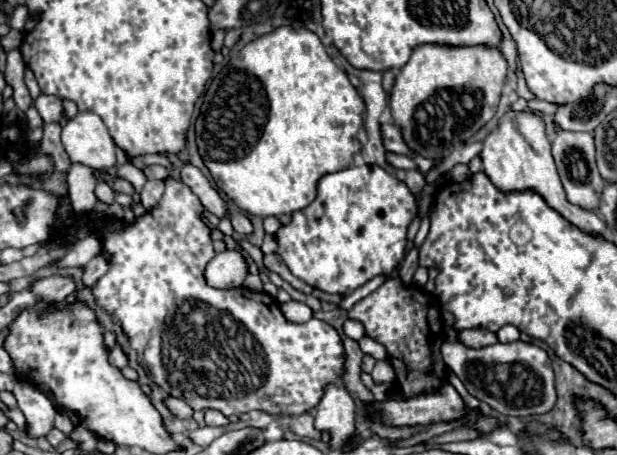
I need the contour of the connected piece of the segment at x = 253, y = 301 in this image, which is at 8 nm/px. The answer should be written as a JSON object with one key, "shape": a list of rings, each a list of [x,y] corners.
{"shape":[[[166,179],[166,191],[162,195],[162,199],[150,209],[146,211],[144,215],[136,217],[134,223],[126,223],[124,219],[112,219],[112,217],[92,217],[88,219],[88,227],[92,229],[92,233],[98,235],[100,243],[102,243],[102,251],[106,251],[110,255],[110,269],[106,275],[100,277],[100,281],[92,287],[92,295],[96,299],[96,303],[110,315],[114,315],[116,319],[120,320],[124,335],[128,337],[128,343],[138,351],[138,357],[140,357],[140,363],[142,367],[148,369],[148,373],[152,375],[152,381],[162,387],[170,397],[178,397],[178,399],[184,399],[194,411],[198,409],[218,409],[222,411],[224,415],[238,415],[238,413],[248,413],[252,409],[258,409],[258,411],[264,411],[264,413],[270,413],[270,415],[286,415],[286,417],[296,417],[296,415],[302,415],[310,409],[314,409],[322,395],[324,395],[324,387],[330,385],[330,383],[336,383],[342,379],[344,375],[344,345],[342,345],[342,339],[338,335],[338,331],[320,321],[320,319],[310,319],[306,323],[290,323],[284,313],[280,311],[280,305],[278,301],[268,295],[268,293],[258,293],[258,291],[248,291],[246,287],[236,287],[236,289],[214,289],[206,283],[204,279],[204,269],[208,265],[208,261],[214,257],[212,255],[206,255],[202,251],[202,245],[204,241],[212,241],[210,239],[210,227],[202,221],[202,203],[198,201],[198,197],[182,183],[182,181],[174,181],[174,179]]]}

